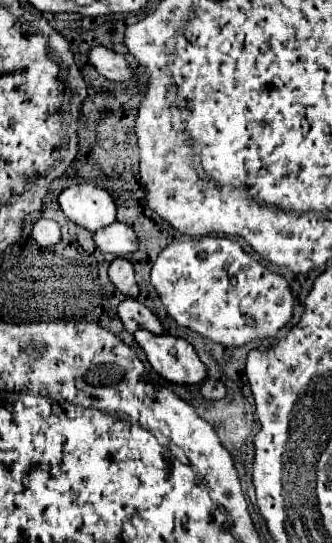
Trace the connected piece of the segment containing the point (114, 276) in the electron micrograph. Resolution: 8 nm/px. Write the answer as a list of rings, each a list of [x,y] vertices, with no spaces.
[[[116,258],[112,260],[110,268],[108,268],[108,276],[112,280],[112,284],[126,296],[130,298],[136,298],[140,294],[138,290],[138,284],[134,280],[134,266],[130,260],[126,258]]]

